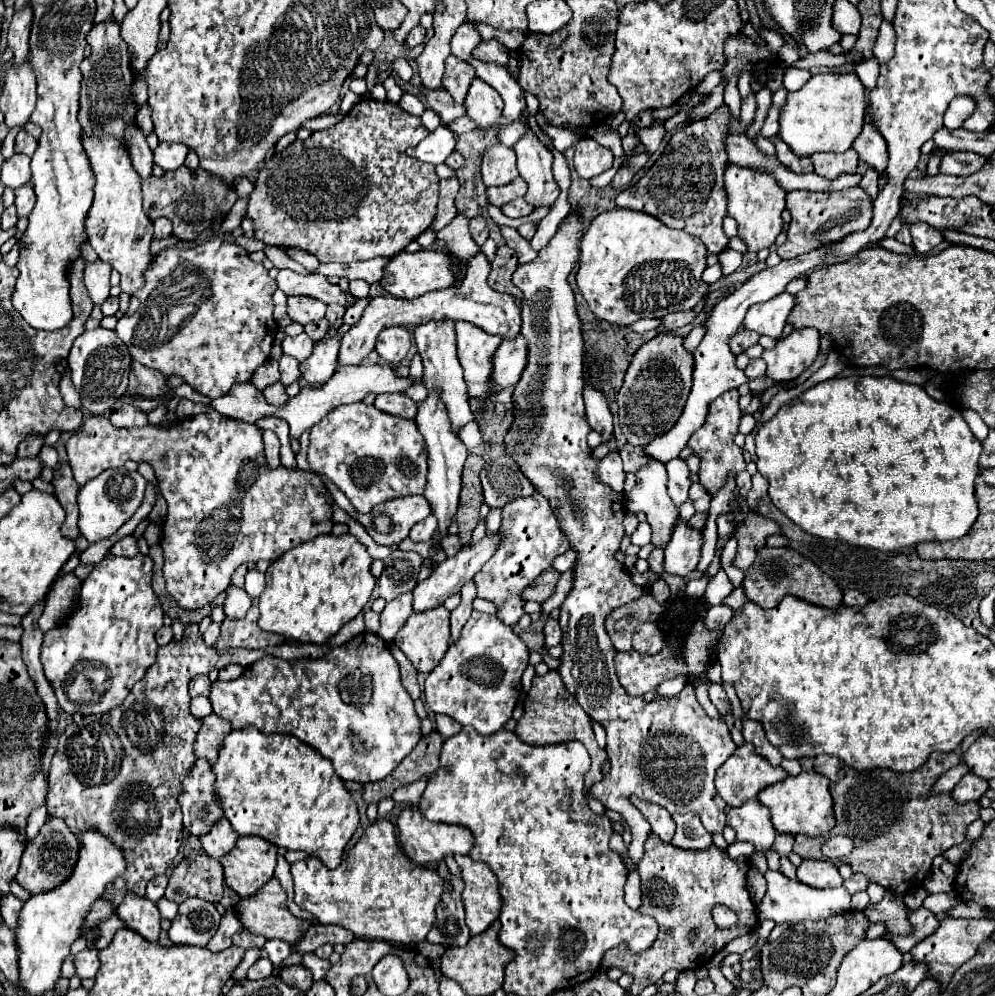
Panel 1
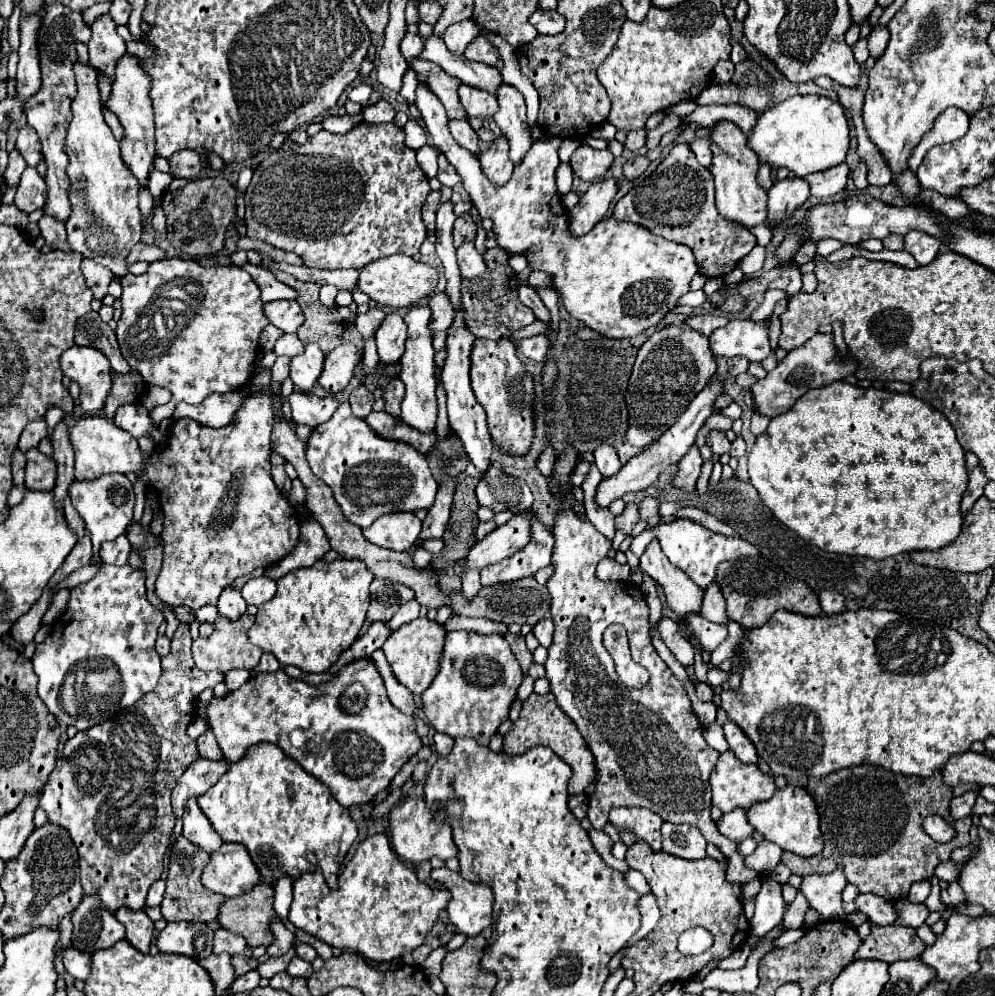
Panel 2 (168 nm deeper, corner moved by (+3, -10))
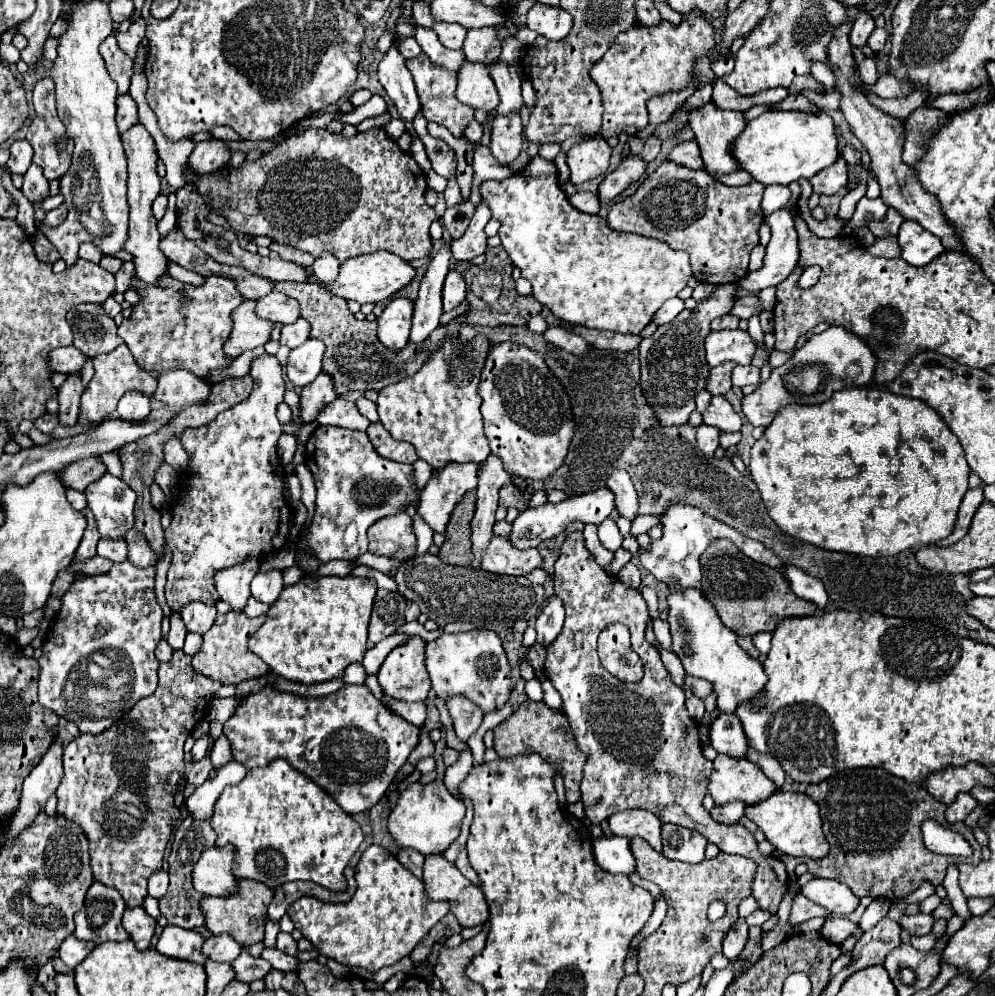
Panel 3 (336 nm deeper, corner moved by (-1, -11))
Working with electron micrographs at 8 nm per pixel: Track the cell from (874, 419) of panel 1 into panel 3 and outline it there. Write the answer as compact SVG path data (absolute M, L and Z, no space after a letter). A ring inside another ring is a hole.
M864 386L838 390L824 404L814 404L814 406L790 404L790 406L782 408L776 414L774 422L766 428L764 436L754 442L748 466L752 472L752 480L756 482L760 496L766 504L768 514L784 532L788 532L790 536L794 536L802 542L824 548L824 550L846 552L846 554L856 554L856 556L872 556L872 558L896 556L896 554L910 550L914 546L938 544L940 540L948 538L954 532L954 524L958 518L958 506L962 502L962 496L968 490L968 472L970 472L958 438L948 428L948 424L944 424L944 418L940 418L940 414L932 406L928 406L916 398L898 396L898 394L892 394L886 390L868 390Z

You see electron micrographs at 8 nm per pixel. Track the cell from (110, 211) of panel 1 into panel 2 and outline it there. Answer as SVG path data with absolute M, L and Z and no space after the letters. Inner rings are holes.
M76 59L74 73L78 81L78 93L72 101L72 119L68 123L66 139L64 139L64 151L70 159L68 179L70 179L70 205L72 205L72 213L66 219L66 243L70 245L72 251L78 251L84 257L94 259L96 263L108 267L116 277L124 277L128 273L126 255L140 241L140 233L142 233L140 211L138 211L138 183L134 175L124 167L124 161L120 159L120 145L104 121L102 115L104 107L102 107L102 99L98 91L98 75L96 75L98 71Z

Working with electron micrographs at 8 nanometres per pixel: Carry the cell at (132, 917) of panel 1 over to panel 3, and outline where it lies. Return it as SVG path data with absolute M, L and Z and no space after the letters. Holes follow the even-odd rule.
M128 908L124 910L122 916L122 926L126 928L126 932L130 934L130 938L134 940L138 950L146 950L150 946L150 940L154 936L154 928L156 928L156 920L152 916L146 914L144 908Z

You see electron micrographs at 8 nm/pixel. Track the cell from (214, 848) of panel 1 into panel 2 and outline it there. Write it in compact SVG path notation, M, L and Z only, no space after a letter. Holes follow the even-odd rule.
M196 797L188 799L186 809L184 809L184 815L182 815L182 821L184 821L184 835L194 845L198 845L202 849L208 849L212 853L212 851L216 851L216 847L220 847L224 843L212 831L212 825L208 823L208 817L200 811L200 807L196 803Z

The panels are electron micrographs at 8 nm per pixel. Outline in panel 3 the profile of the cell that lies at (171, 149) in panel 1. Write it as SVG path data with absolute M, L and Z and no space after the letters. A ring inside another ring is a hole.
M222 140L198 142L198 146L188 158L188 168L194 170L196 174L210 174L228 162L230 162L230 150L226 142Z

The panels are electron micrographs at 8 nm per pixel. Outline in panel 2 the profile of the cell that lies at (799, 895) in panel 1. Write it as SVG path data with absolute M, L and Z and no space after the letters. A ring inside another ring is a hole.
M772 879L762 881L762 889L756 897L756 913L752 919L752 931L758 937L764 937L774 927L782 923L782 915L786 911L786 903L782 899L782 887L780 883Z

